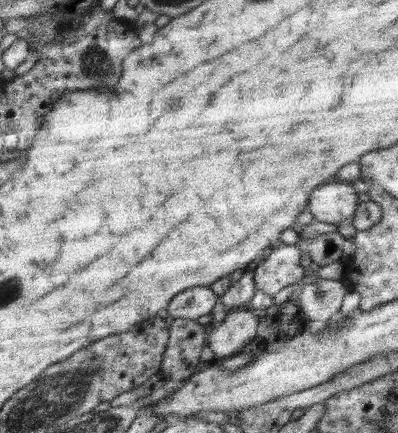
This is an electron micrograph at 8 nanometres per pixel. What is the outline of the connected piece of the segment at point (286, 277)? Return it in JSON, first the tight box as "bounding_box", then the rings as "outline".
{"bounding_box":[252,244,307,297],"outline":[[[285,244],[279,248],[273,248],[270,256],[261,262],[252,273],[256,291],[273,297],[285,287],[297,284],[307,274],[307,266],[302,251],[296,244]]]}

